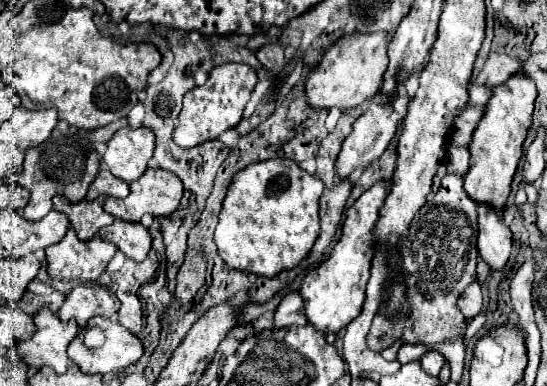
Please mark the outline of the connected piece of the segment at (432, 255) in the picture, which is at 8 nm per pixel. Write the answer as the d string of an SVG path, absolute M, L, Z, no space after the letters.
M449 173L443 177L441 189L433 193L415 215L399 253L403 257L411 315L375 315L367 335L369 349L383 351L397 339L405 343L443 343L455 339L463 331L465 319L457 309L457 297L477 277L477 203L465 193L461 175Z

